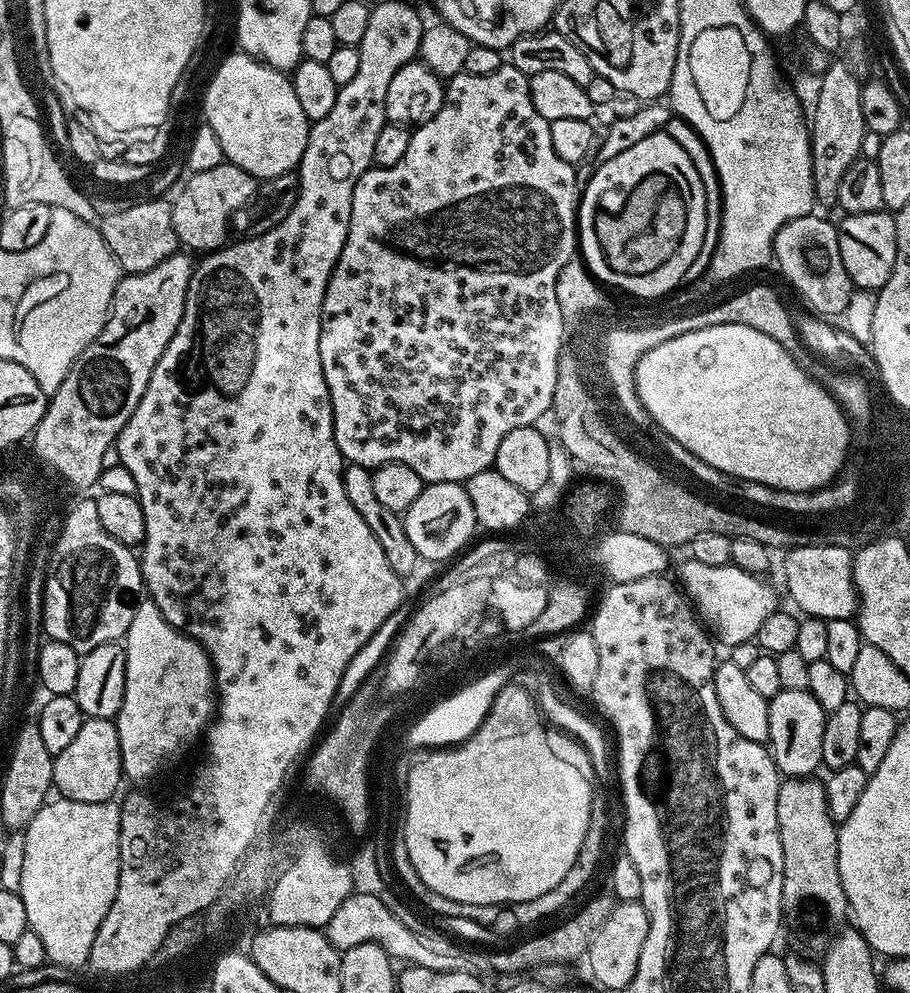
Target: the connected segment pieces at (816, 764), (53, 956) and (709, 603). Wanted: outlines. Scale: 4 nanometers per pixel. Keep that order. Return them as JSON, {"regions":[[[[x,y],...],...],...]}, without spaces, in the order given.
{"regions":[[[[784,690],[768,702],[770,734],[767,749],[784,778],[808,778],[822,765],[822,730],[825,710],[808,690]]],[[[54,800],[47,801],[23,831],[25,850],[19,894],[25,903],[29,929],[40,936],[47,959],[66,968],[82,968],[88,963],[98,926],[117,896],[121,807],[112,800],[106,803]]],[[[684,558],[680,564],[680,580],[693,609],[699,613],[703,623],[711,629],[721,645],[724,643],[725,646],[731,646],[755,641],[762,622],[766,622],[766,618],[770,618],[770,614],[778,610],[776,592],[764,578],[743,572],[733,563],[726,566],[706,566],[703,562]]]]}

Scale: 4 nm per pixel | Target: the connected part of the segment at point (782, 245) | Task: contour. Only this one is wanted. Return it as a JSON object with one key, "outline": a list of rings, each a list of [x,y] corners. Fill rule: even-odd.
{"outline":[[[809,214],[790,219],[775,235],[773,257],[787,280],[800,292],[802,299],[824,318],[841,317],[854,289],[852,279],[842,265],[838,249],[837,227],[826,219]]]}

